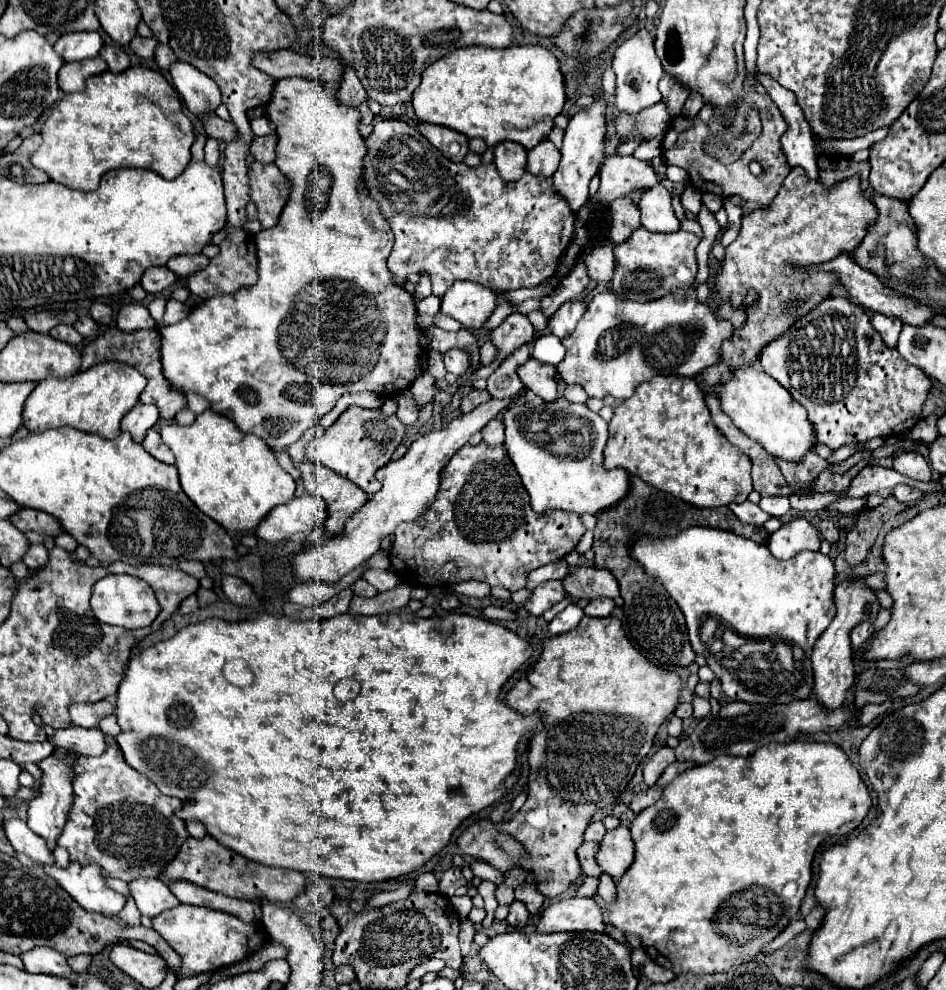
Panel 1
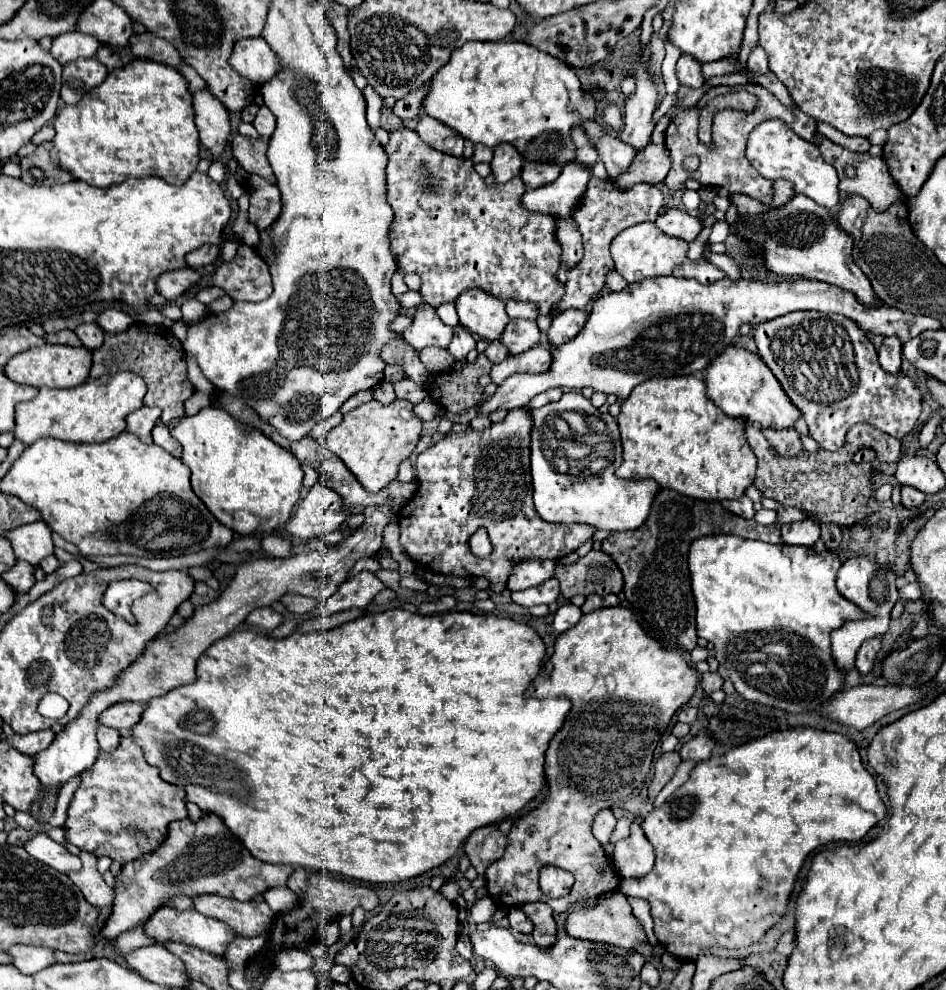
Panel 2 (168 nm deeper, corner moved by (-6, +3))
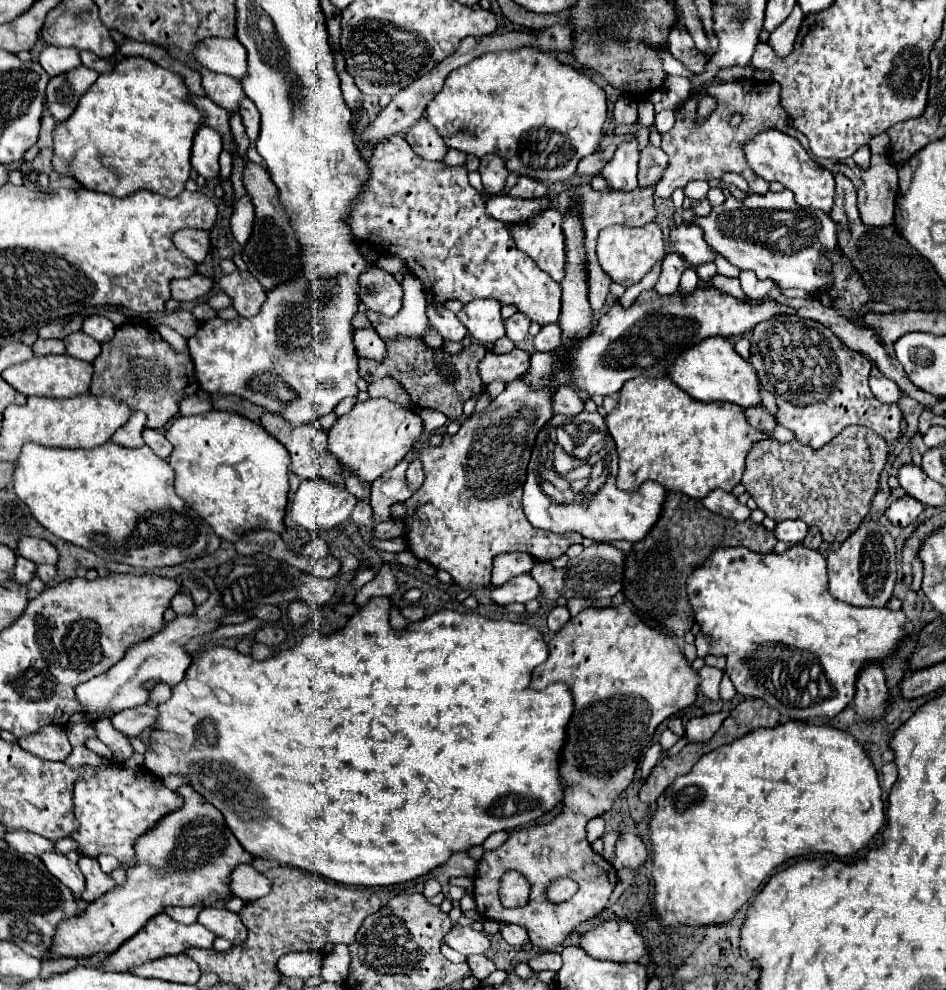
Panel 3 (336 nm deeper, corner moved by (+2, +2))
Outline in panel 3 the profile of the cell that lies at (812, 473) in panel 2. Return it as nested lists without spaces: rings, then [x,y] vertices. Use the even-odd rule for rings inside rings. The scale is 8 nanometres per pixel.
[[[846,427],[828,447],[820,451],[804,447],[798,441],[778,443],[776,439],[756,441],[746,457],[742,485],[756,501],[758,509],[776,521],[800,519],[816,525],[824,541],[846,541],[864,515],[878,491],[878,477],[888,461],[888,445],[868,427]]]

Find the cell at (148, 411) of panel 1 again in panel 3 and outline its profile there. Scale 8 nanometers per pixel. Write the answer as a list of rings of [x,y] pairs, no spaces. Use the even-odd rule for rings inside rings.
[[[134,411],[130,415],[128,423],[112,435],[112,441],[118,445],[124,445],[124,447],[142,447],[144,445],[144,439],[142,439],[144,427],[146,427],[146,415],[140,411]]]

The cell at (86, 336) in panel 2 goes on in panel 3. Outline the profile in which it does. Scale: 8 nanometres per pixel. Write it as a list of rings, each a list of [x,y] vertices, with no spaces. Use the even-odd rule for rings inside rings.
[[[84,331],[70,333],[64,339],[64,343],[66,343],[66,353],[76,359],[90,363],[92,359],[96,359],[96,355],[100,355],[100,343],[92,337],[88,337]]]

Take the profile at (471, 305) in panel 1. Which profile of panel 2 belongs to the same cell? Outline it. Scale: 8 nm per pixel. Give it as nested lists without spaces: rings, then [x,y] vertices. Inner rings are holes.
[[[468,290],[466,294],[460,294],[456,300],[456,310],[460,324],[466,330],[490,342],[500,340],[506,324],[510,322],[504,310],[504,302],[490,298],[482,290]]]

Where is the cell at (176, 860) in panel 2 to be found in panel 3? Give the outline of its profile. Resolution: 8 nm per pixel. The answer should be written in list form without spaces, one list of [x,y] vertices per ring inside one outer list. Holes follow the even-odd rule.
[[[184,785],[178,789],[178,795],[184,797],[182,809],[166,815],[146,835],[138,837],[134,845],[136,865],[126,871],[126,881],[92,901],[84,913],[60,923],[52,957],[82,959],[100,951],[112,953],[168,905],[210,905],[232,897],[232,871],[242,863],[252,863],[254,857],[228,831],[220,811],[192,791],[192,787]]]

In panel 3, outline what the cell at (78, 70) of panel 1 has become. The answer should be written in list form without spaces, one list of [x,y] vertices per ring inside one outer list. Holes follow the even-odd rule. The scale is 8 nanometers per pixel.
[[[84,65],[52,77],[46,89],[46,107],[52,113],[52,117],[56,121],[68,119],[76,109],[80,95],[86,93],[96,79],[98,73]]]

